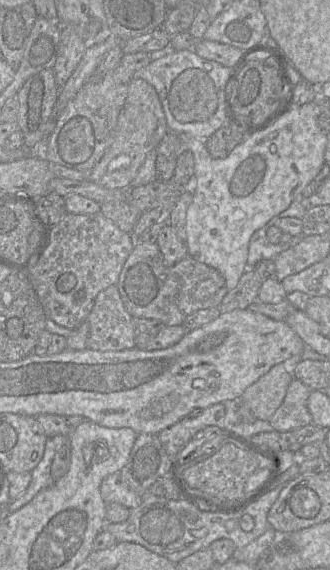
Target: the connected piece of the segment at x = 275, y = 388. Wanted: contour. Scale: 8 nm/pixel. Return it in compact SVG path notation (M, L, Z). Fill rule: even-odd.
M277 364L250 385L240 400L258 420L269 422L281 406L293 379L290 364Z

